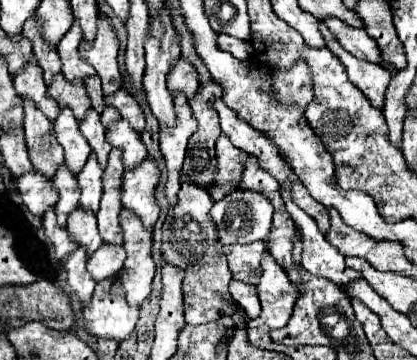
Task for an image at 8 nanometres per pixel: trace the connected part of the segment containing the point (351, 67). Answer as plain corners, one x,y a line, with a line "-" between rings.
320,21
320,33
322,33
324,41
326,41
326,47
346,67
350,83
354,87
358,87
368,97
368,101
372,103
372,107
382,109
384,107
384,93
386,93
386,87
390,83
390,73
384,67
380,67
380,65
368,63
364,59
360,61
354,55
350,55
348,51
344,51
344,47
340,47
340,43
336,41
336,37
328,31
328,27
322,21

